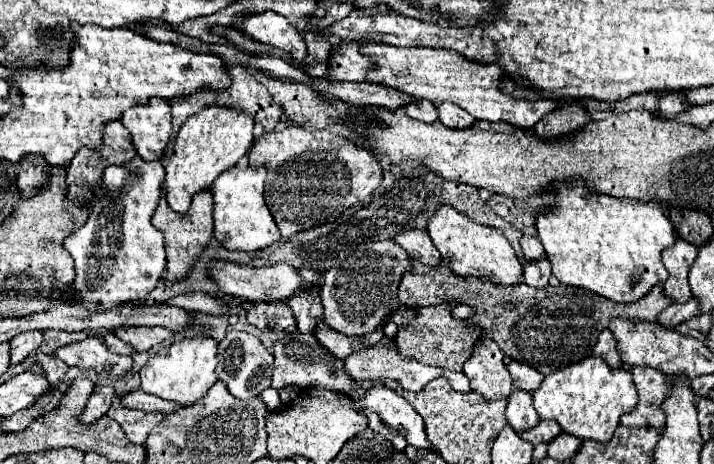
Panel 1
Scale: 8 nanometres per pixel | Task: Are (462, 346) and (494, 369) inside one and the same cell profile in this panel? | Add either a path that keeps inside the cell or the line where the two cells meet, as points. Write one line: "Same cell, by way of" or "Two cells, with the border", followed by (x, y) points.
Two cells, with the border (463, 372), (464, 363), (466, 363), (466, 361), (469, 359), (469, 356), (472, 354), (476, 341), (479, 341), (480, 339)

